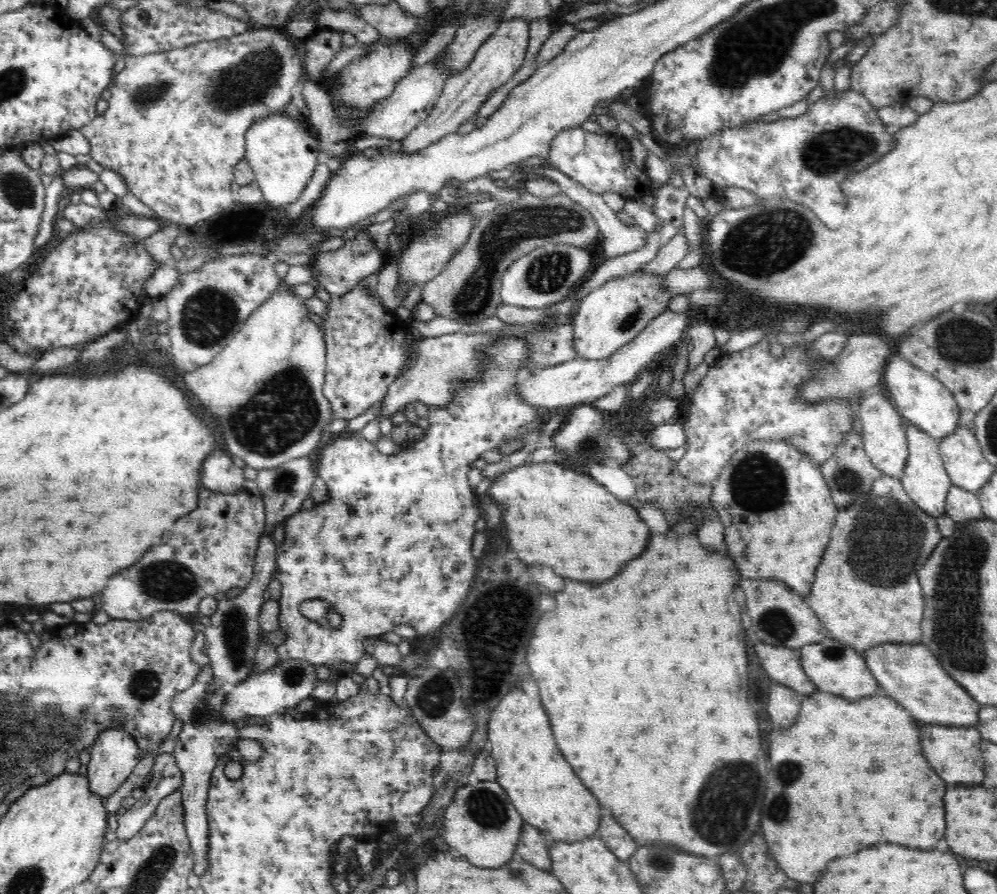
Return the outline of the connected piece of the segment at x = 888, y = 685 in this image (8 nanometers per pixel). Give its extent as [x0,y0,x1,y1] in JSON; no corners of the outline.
[861,642,981,728]

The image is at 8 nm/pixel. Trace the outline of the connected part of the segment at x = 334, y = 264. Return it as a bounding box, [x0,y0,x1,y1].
[309,233,384,296]

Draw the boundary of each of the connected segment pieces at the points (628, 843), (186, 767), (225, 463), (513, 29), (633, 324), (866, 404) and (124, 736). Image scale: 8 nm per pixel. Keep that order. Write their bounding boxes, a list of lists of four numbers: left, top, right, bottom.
[[597,814,636,862],[170,664,241,877],[198,448,246,493],[398,19,530,153],[573,271,672,361],[857,391,907,480],[85,731,141,798]]

